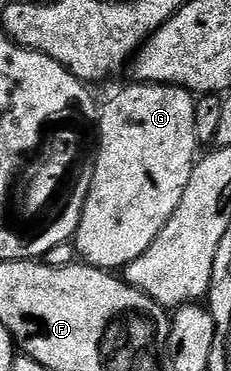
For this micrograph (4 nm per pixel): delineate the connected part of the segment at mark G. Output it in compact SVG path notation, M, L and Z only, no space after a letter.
M131 83L107 106L102 106L99 118L99 154L95 174L79 229L75 232L75 252L86 264L95 269L122 270L142 253L149 251L153 239L161 235L165 223L173 219L185 187L189 187L189 175L197 160L195 140L196 98L188 90L177 85L144 85Z

